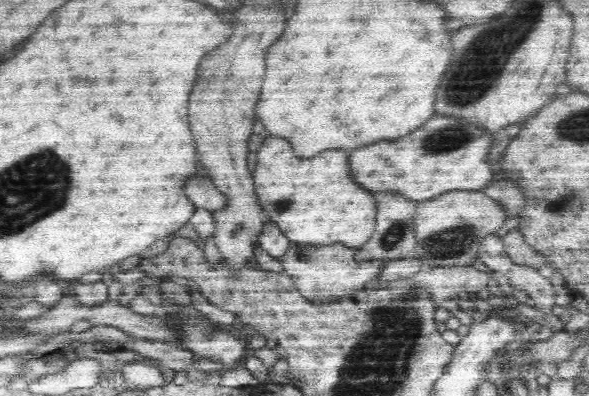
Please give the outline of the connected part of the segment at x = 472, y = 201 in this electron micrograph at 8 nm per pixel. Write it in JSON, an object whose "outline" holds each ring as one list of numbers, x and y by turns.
{"outline":[[482,190,455,191,417,203,411,221,415,246,410,258,421,263,425,269,472,267,473,262,479,258,476,248,481,246,487,236,494,235,505,220,503,209,485,196]]}

